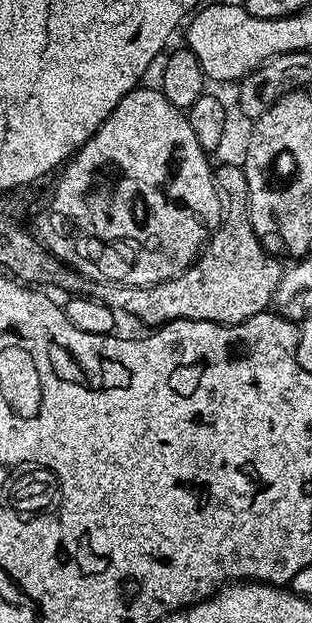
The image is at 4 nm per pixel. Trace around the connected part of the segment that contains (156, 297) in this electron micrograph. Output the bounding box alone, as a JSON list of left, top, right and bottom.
[97,165,285,328]

